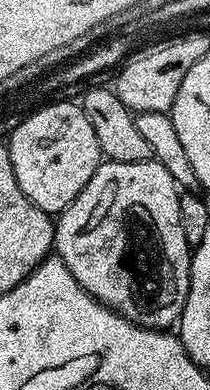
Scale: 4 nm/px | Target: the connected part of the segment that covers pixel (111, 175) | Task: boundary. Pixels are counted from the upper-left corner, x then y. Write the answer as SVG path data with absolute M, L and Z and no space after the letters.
M155 159L142 163L118 163L105 160L94 171L90 183L82 187L82 191L64 208L54 221L54 253L66 263L70 275L74 275L77 283L85 289L96 301L101 301L107 309L113 309L118 315L122 315L135 325L141 325L144 329L159 329L168 331L179 322L182 311L186 307L186 295L190 291L190 267L192 266L193 246L189 245L186 234L182 231L182 219L178 215L178 203L181 190L176 181Z

